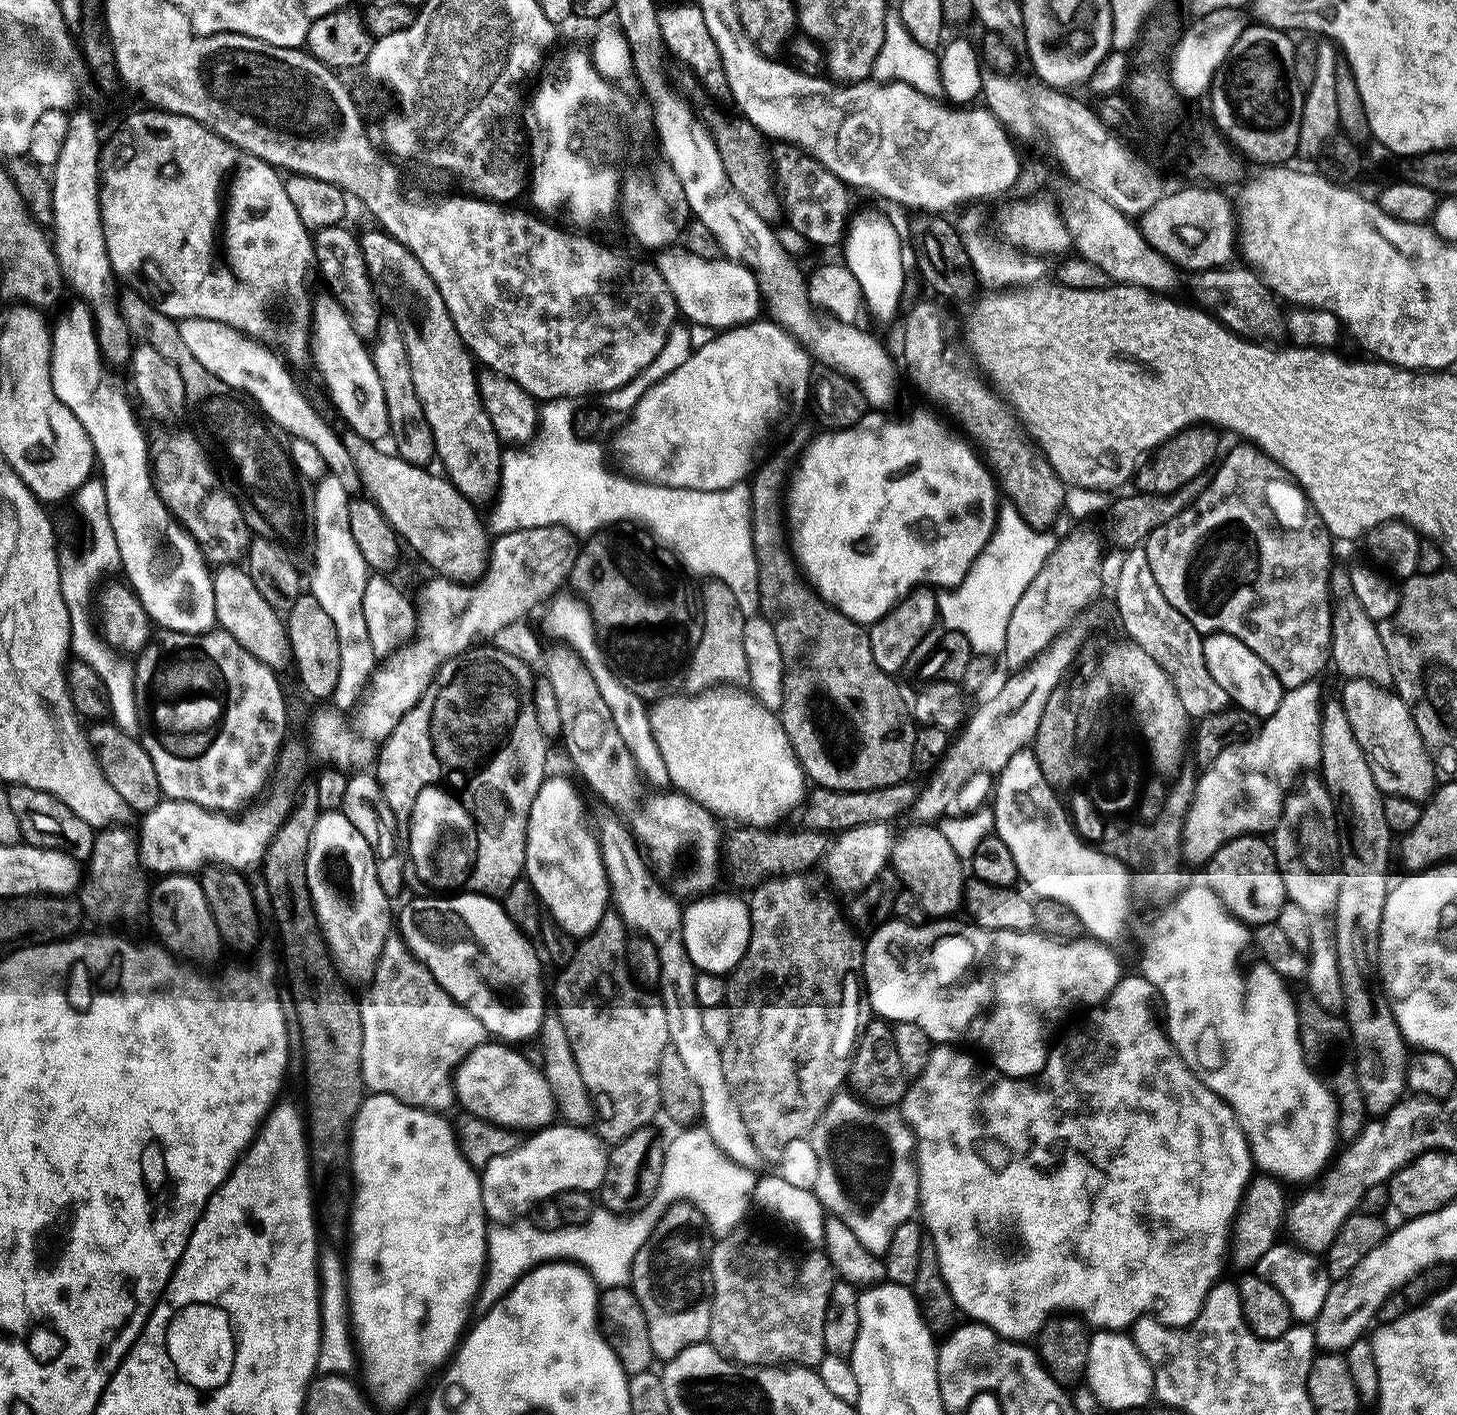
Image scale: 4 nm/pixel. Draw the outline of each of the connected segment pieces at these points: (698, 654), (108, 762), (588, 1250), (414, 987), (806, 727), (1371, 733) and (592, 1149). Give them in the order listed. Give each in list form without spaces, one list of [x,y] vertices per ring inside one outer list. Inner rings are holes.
[[[709,579],[704,592],[699,593],[698,600],[702,605],[702,638],[698,638],[698,646],[692,649],[686,664],[686,676],[694,683],[728,678],[734,683],[737,677],[744,677],[747,672],[746,651],[743,645],[743,626],[746,619],[744,611],[738,606],[738,598],[734,598],[734,590],[723,584],[721,580]]]
[[[96,722],[87,729],[88,744],[96,755],[102,774],[106,774],[106,782],[114,786],[114,791],[126,802],[129,813],[143,814],[154,810],[162,802],[158,773],[154,771],[154,762],[150,762],[150,754],[141,746],[139,739],[128,732],[123,732],[113,722]]]
[[[645,1201],[639,1211],[631,1216],[621,1216],[610,1211],[603,1206],[593,1207],[587,1221],[582,1224],[564,1224],[561,1227],[560,1238],[562,1238],[562,1254],[565,1261],[579,1264],[589,1276],[600,1286],[628,1286],[631,1285],[634,1266],[633,1258],[636,1257],[637,1250],[645,1242],[645,1238],[652,1232],[654,1223],[653,1201]]]
[[[390,934],[386,938],[386,942],[382,948],[382,954],[380,955],[380,961],[376,964],[376,973],[367,985],[366,991],[368,991],[368,993],[362,996],[360,1000],[360,1013],[362,1014],[362,1078],[364,1079],[365,1089],[372,1094],[398,1098],[398,1102],[406,1102],[406,1106],[425,1108],[428,1112],[437,1114],[447,1113],[447,1108],[450,1107],[451,1104],[455,1105],[457,1103],[456,1086],[454,1083],[456,1068],[459,1067],[460,1063],[462,1063],[476,1047],[489,1039],[489,1032],[482,1026],[482,1022],[478,1022],[478,1018],[474,1018],[474,1014],[467,1012],[466,1009],[438,983],[434,978],[434,974],[430,974],[430,970],[427,966],[408,949],[406,942],[398,934]]]
[[[756,566],[756,577],[758,578],[758,590],[760,591],[760,607],[759,611],[762,616],[768,620],[770,626],[774,628],[774,634],[778,638],[778,647],[782,654],[782,666],[784,667],[784,682],[783,693],[784,701],[778,711],[778,717],[782,722],[782,726],[786,730],[786,734],[792,743],[792,749],[796,751],[796,756],[800,759],[800,764],[803,766],[805,773],[813,785],[830,788],[838,792],[869,792],[870,790],[878,790],[886,786],[894,786],[895,784],[905,783],[909,778],[908,775],[913,775],[914,769],[912,766],[912,755],[914,754],[914,738],[916,737],[916,728],[900,728],[904,724],[904,716],[906,720],[906,696],[900,693],[900,688],[895,684],[893,677],[882,670],[882,666],[878,666],[878,662],[874,662],[874,654],[870,651],[870,638],[866,631],[865,625],[857,624],[855,620],[851,620],[846,614],[842,614],[837,608],[832,607],[830,604],[824,603],[809,587],[803,587],[797,592],[780,592],[780,584],[786,584],[784,588],[794,590],[796,586],[788,584],[790,580],[782,580],[784,574],[788,576],[788,568],[768,568],[768,566]],[[810,642],[816,642],[816,648],[812,652],[812,666],[816,668],[818,664],[818,676],[812,674],[814,680],[824,682],[828,686],[828,692],[812,692],[810,696]]]
[[[1344,680],[1342,686],[1338,703],[1380,791],[1390,796],[1427,801],[1438,787],[1438,769],[1403,700],[1395,691],[1379,688],[1374,682]]]
[[[556,1122],[549,1127],[541,1128],[531,1133],[510,1154],[494,1158],[482,1170],[480,1189],[485,1217],[492,1222],[512,1222],[523,1217],[520,1216],[523,1212],[524,1215],[531,1213],[541,1200],[553,1199],[560,1192],[582,1190],[595,1193],[604,1180],[607,1165],[608,1154],[605,1145],[595,1131],[587,1127],[576,1128],[573,1124],[563,1122]]]

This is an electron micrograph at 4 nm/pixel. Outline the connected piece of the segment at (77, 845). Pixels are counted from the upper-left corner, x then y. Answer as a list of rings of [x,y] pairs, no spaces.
[[[13,784],[8,788],[10,810],[14,810],[14,818],[18,818],[18,830],[23,843],[32,844],[36,848],[49,848],[70,854],[78,862],[92,860],[97,833],[66,802],[54,798],[54,794],[46,794],[46,790],[34,790],[34,786]]]

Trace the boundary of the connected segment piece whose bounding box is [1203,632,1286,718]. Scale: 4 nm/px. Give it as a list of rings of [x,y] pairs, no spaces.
[[[1225,632],[1205,635],[1203,642],[1204,657],[1206,666],[1210,670],[1210,678],[1218,682],[1221,693],[1227,696],[1235,707],[1244,708],[1250,714],[1261,718],[1272,716],[1274,710],[1278,710],[1286,690],[1280,684],[1274,670],[1270,670],[1270,666],[1266,666],[1266,662],[1262,662],[1262,658],[1258,658],[1258,654],[1250,650],[1250,646],[1246,646],[1246,642]]]

